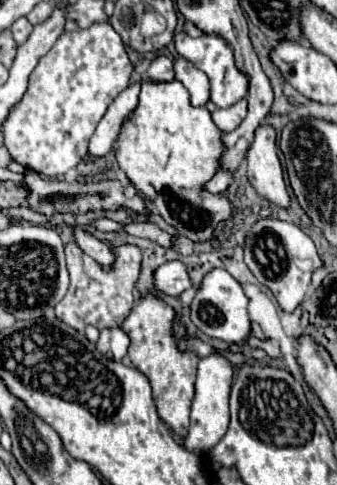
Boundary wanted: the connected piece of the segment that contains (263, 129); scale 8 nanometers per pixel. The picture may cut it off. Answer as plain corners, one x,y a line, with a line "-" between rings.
260,125
256,129
254,143
246,153
248,181
256,193
270,203
288,209
290,197
282,175
282,165
276,153
276,133
270,125

